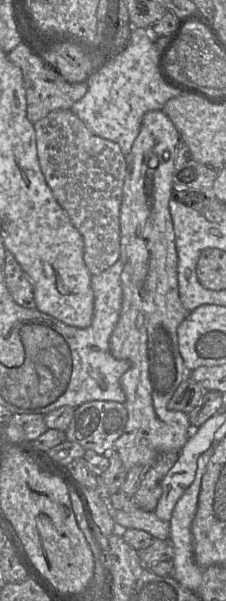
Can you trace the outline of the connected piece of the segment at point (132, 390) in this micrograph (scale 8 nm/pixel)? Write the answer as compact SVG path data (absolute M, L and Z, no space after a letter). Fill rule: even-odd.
M162 110L149 111L143 117L140 131L130 152L125 155L126 173L120 208L119 257L123 263L120 276L122 306L118 322L109 339L109 350L114 358L131 363L129 370L120 378L120 385L126 397L124 405L128 420L123 433L113 446L128 470L136 465L152 466L160 455L167 452L180 452L190 438L188 427L191 424L188 414L168 409L168 402L188 373L179 352L177 328L189 311L182 305L178 292L178 255L169 210L179 142L180 134L170 118Z

